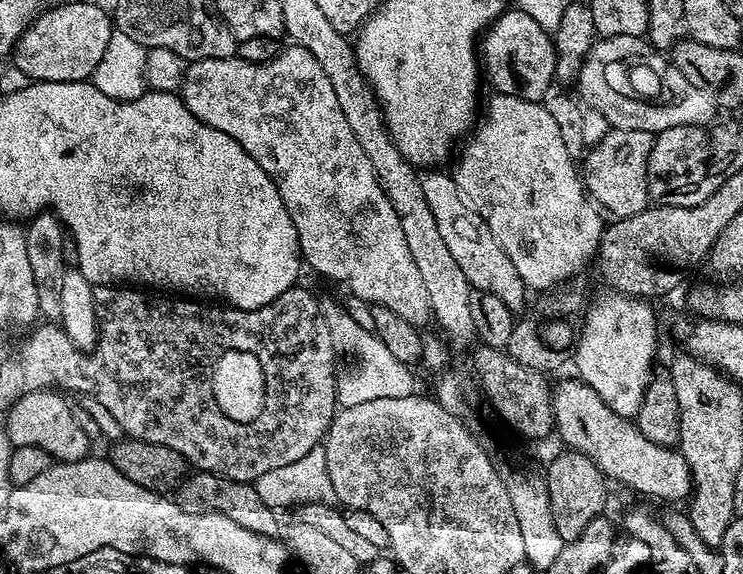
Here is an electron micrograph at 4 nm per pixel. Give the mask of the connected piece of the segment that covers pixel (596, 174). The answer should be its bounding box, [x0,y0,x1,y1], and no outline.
[582,128,653,218]

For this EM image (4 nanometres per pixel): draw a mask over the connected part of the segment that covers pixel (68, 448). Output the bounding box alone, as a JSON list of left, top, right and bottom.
[6,390,90,464]

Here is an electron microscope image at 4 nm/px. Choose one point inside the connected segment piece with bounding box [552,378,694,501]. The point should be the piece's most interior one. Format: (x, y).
(615, 443)

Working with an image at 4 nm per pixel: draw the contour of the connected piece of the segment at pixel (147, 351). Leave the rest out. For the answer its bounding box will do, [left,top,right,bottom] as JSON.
[68,285,338,484]

